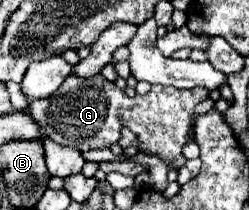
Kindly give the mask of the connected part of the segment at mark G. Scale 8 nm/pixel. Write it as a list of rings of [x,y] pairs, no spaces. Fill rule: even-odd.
[[[69,76],[61,84],[59,92],[41,100],[31,100],[29,112],[47,132],[47,136],[61,146],[73,146],[81,152],[103,150],[119,142],[119,128],[127,126],[138,137],[145,154],[159,156],[181,168],[183,162],[187,162],[187,158],[183,156],[183,146],[191,140],[195,106],[207,96],[207,88],[177,90],[173,86],[151,86],[147,94],[129,98],[123,90],[119,90],[103,76]]]

